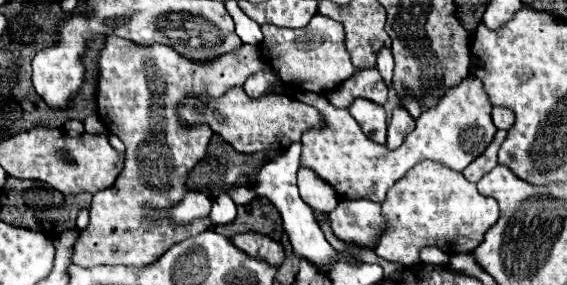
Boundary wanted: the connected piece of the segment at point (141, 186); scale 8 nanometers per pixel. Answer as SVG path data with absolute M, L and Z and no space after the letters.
M106 37L106 47L100 55L100 79L98 79L98 119L108 127L108 131L126 145L126 161L124 171L116 179L116 183L108 189L98 191L92 197L90 205L90 223L86 229L82 229L80 239L74 247L74 263L76 265L91 268L99 265L126 265L130 267L144 267L148 263L154 263L160 259L172 245L196 237L198 233L210 229L210 219L204 217L200 221L192 221L186 225L174 225L170 221L146 221L144 215L140 217L144 207L168 207L182 199L186 193L186 175L188 171L206 155L208 141L212 137L212 129L208 125L184 125L176 117L176 107L184 103L188 97L218 97L222 96L226 89L232 85L242 85L252 73L264 69L264 59L260 63L260 51L256 45L244 45L236 55L224 55L214 59L212 63L200 65L192 63L186 57L178 55L174 49L166 45L152 45L152 47L140 47L132 41L126 41L122 37Z

